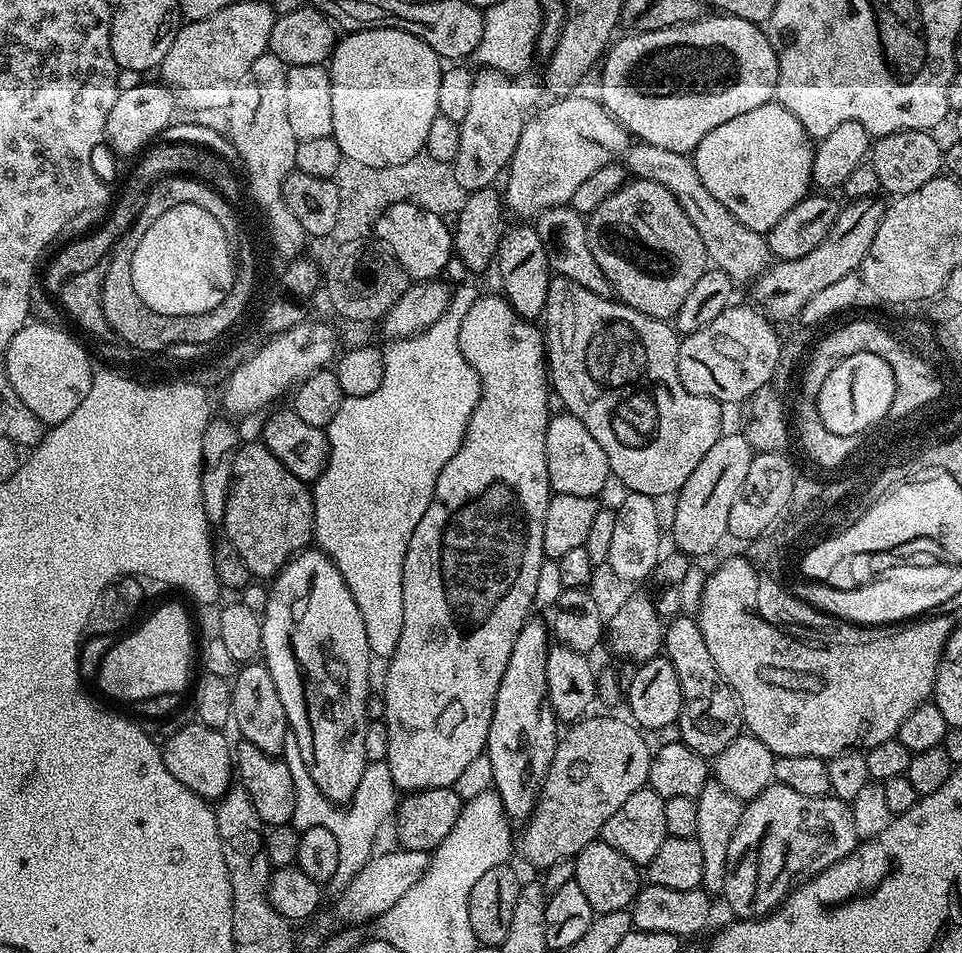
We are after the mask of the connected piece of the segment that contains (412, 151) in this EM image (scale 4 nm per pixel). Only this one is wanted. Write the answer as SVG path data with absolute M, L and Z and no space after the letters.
M367 28L361 32L348 32L345 37L345 40L344 37L337 39L336 49L332 51L330 63L327 65L330 74L330 102L334 102L334 126L331 135L338 142L344 158L353 159L364 166L386 167L396 166L398 163L406 162L415 155L423 153L426 134L430 130L430 122L434 122L434 118L440 115L438 82L442 71L441 57L437 56L434 50L430 50L430 46L426 46L426 42L422 42L422 38L414 38L414 34L406 34L406 30Z

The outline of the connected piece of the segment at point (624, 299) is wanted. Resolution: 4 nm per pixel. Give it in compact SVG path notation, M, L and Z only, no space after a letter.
M629 179L614 194L610 194L610 198L606 198L598 210L587 213L586 223L590 254L594 254L598 266L602 266L602 274L606 274L612 287L612 296L619 303L655 320L671 321L678 306L686 302L686 294L690 294L690 289L710 266L701 235L683 213L674 194L666 185L658 182Z

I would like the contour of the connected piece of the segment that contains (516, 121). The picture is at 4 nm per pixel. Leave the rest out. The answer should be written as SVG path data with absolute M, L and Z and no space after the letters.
M480 68L474 75L474 86L470 97L470 110L466 118L462 118L458 134L458 158L452 161L454 176L460 187L466 193L477 192L483 188L491 188L496 179L505 175L506 169L512 163L512 155L518 146L518 138L524 129L525 113L520 113L520 100L516 97L513 77L507 76L502 70Z

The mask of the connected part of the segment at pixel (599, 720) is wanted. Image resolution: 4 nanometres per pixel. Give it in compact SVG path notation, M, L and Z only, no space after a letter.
M589 715L575 721L569 727L572 729L565 736L563 733L557 743L554 762L550 762L548 779L544 781L544 791L536 801L536 809L523 825L524 833L518 836L519 855L521 852L539 870L554 866L554 862L573 859L583 848L593 844L618 806L622 806L634 790L647 785L653 749L648 748L644 741L645 733L635 723L625 720L619 720L616 716Z

